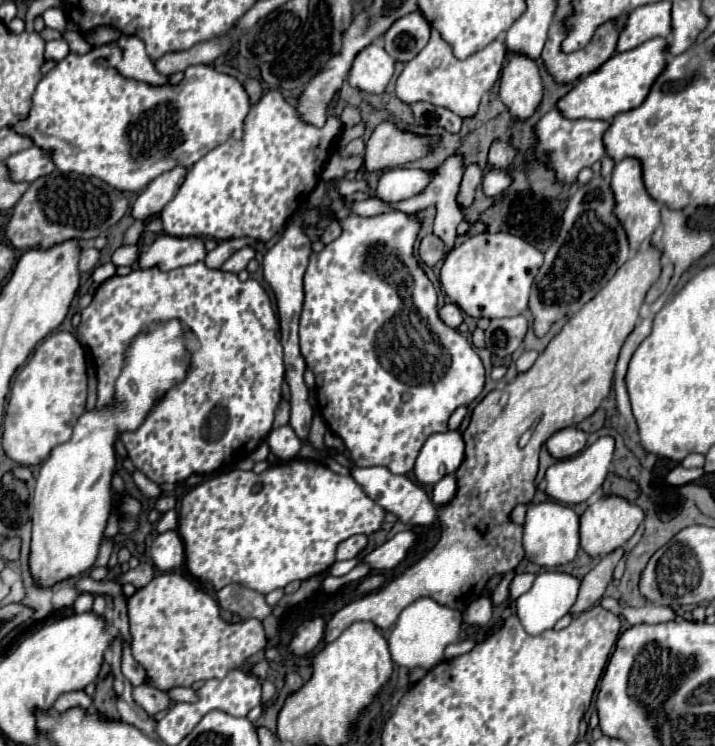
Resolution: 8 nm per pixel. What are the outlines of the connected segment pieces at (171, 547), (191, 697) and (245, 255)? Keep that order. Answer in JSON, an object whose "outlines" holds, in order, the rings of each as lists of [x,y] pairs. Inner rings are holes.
{"outlines":[[[[178,531],[160,533],[152,543],[152,561],[160,571],[172,571],[184,563],[184,543]]],[[[178,687],[178,689],[172,689],[168,695],[174,703],[180,703],[180,701],[182,703],[196,703],[198,701],[198,695],[192,687]]],[[[242,247],[240,251],[236,251],[220,269],[222,271],[230,271],[230,273],[240,273],[246,269],[246,265],[254,259],[254,249],[252,247]]]]}

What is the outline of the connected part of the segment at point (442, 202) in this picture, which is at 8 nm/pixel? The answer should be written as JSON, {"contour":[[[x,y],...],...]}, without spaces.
{"contour":[[[452,153],[452,155],[446,157],[444,163],[436,169],[434,179],[430,181],[430,185],[428,185],[422,193],[418,193],[418,195],[414,195],[414,197],[410,197],[410,199],[406,199],[406,201],[392,203],[392,209],[402,211],[402,213],[406,213],[406,215],[416,215],[416,213],[420,213],[420,211],[424,211],[424,209],[428,209],[428,207],[436,207],[434,233],[444,241],[446,253],[450,253],[452,247],[454,247],[458,223],[466,221],[464,213],[460,211],[460,207],[458,207],[458,203],[456,203],[456,193],[458,193],[458,185],[460,185],[460,181],[462,181],[462,175],[464,175],[464,157],[462,157],[460,153]]]}

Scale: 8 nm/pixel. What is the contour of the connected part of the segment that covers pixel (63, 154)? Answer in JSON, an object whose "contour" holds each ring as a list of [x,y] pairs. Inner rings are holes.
{"contour":[[[112,41],[112,43],[106,43],[106,45],[100,45],[100,47],[92,47],[88,53],[84,55],[78,55],[74,51],[68,53],[66,59],[58,61],[56,67],[52,71],[48,71],[40,83],[36,85],[36,91],[32,95],[32,107],[28,111],[28,117],[20,119],[16,125],[10,125],[10,129],[14,129],[18,135],[22,137],[28,137],[32,141],[34,147],[42,149],[48,153],[50,161],[60,169],[60,171],[72,171],[72,173],[80,173],[80,175],[88,175],[88,177],[98,177],[102,181],[106,181],[108,185],[114,185],[114,189],[118,191],[142,191],[150,185],[150,181],[154,181],[158,175],[166,173],[166,171],[172,171],[174,167],[182,165],[182,167],[192,167],[196,161],[200,161],[210,149],[214,149],[214,145],[230,139],[230,137],[236,137],[240,139],[242,133],[244,133],[244,119],[250,111],[250,99],[248,99],[248,93],[244,91],[242,83],[232,77],[232,75],[226,75],[226,73],[218,73],[212,65],[190,65],[184,73],[184,79],[178,83],[178,85],[150,85],[150,83],[142,83],[142,81],[134,81],[134,79],[128,79],[124,75],[120,75],[120,71],[112,65],[116,61],[122,59],[122,49]],[[100,59],[106,59],[108,65],[102,65]]]}

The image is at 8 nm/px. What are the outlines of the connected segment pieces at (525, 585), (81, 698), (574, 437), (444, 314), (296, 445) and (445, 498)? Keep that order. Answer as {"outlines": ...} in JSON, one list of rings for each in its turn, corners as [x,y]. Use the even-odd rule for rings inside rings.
{"outlines":[[[[520,573],[520,575],[514,575],[512,583],[510,583],[510,601],[514,601],[516,597],[520,597],[522,593],[526,593],[532,583],[534,583],[534,575],[532,573]]],[[[70,691],[70,693],[64,693],[56,703],[54,703],[54,709],[58,713],[64,713],[68,709],[74,709],[74,707],[80,707],[84,711],[92,711],[92,697],[88,697],[84,691]]],[[[574,427],[562,429],[548,439],[546,447],[548,447],[548,453],[556,459],[572,457],[586,447],[586,433],[580,429],[574,429]]],[[[446,303],[442,309],[440,309],[440,319],[452,327],[452,329],[458,329],[458,325],[462,323],[462,311],[456,303]]],[[[290,425],[278,427],[276,431],[270,431],[266,437],[266,443],[270,445],[270,451],[280,459],[280,461],[290,461],[298,455],[300,451],[300,439],[292,431]]],[[[446,475],[442,481],[436,483],[434,487],[434,493],[432,493],[432,501],[436,507],[440,505],[446,505],[456,493],[456,477],[454,475]]]]}

